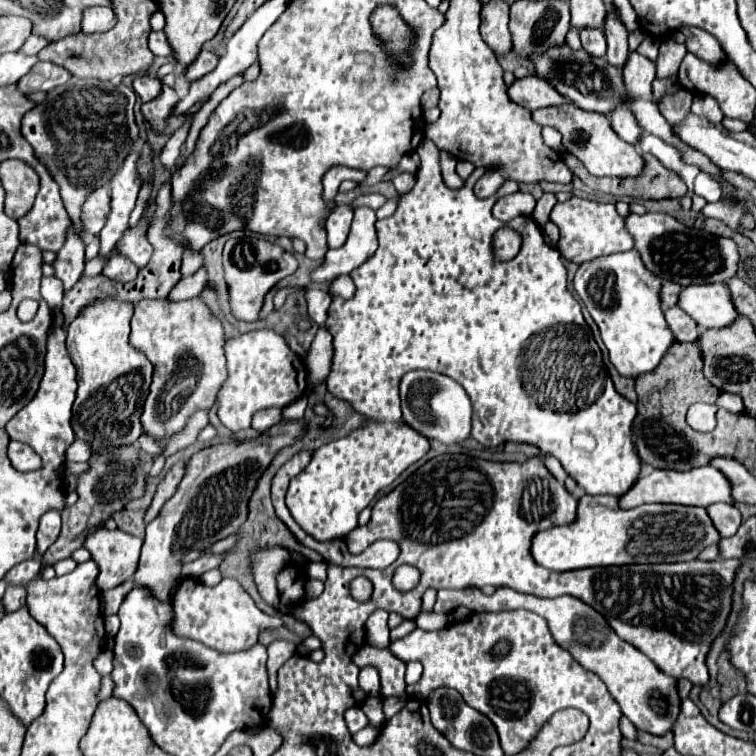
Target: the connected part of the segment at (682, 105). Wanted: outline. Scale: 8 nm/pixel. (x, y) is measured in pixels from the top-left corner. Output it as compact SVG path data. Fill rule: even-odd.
M680 88L674 96L664 96L658 104L662 116L668 120L670 126L678 126L686 120L692 106L692 92Z

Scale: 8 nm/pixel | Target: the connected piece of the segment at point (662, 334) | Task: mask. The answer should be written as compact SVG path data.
M636 250L610 254L610 256L594 258L590 262L580 264L580 268L574 276L574 290L578 292L578 296L582 298L582 302L588 308L590 316L598 324L602 340L610 352L610 362L616 366L616 370L622 376L636 378L638 374L650 372L658 366L664 352L674 342L674 336L668 330L668 324L662 314L662 306L660 306L660 296L656 294L656 290L660 290L660 278L656 278L652 272L648 272L644 268L644 264L640 262L640 254L636 254Z

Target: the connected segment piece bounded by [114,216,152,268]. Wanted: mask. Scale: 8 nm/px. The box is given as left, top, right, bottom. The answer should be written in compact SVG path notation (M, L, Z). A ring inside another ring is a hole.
M140 216L138 224L128 228L122 238L116 242L114 246L114 254L118 256L126 256L128 260L132 260L138 268L146 266L150 256L152 256L152 246L146 238L146 232L148 232L148 222L144 216Z

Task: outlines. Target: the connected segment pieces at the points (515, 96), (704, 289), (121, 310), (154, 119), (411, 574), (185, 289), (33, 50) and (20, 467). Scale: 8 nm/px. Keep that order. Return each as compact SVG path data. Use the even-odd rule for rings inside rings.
M526 76L522 80L516 80L508 88L508 96L512 98L512 102L528 108L530 112L538 108L550 108L570 102L566 96L556 92L556 88L548 80L540 76Z
M690 284L678 294L678 306L700 328L724 328L736 318L736 308L722 284Z
M104 300L84 308L68 326L66 348L76 366L78 392L72 406L72 428L76 440L90 444L92 456L102 448L132 446L140 434L140 414L150 388L150 362L128 346L134 306L128 302Z
M164 86L162 92L152 100L152 102L146 102L142 104L142 114L144 118L156 128L156 130L162 130L164 128L164 120L170 116L172 112L172 106L178 102L178 96L172 88Z
M398 566L392 578L392 584L398 592L414 590L418 582L420 582L420 570L416 570L414 566Z
M200 268L194 276L182 278L180 284L176 284L174 290L168 294L168 300L188 300L192 296L198 296L204 284L206 284L206 272Z
M30 36L30 38L24 42L24 46L20 48L20 52L34 56L34 54L38 54L46 44L48 44L48 40L44 40L44 38L40 38L40 36Z
M10 442L8 458L18 472L30 472L40 468L40 456L24 442Z

